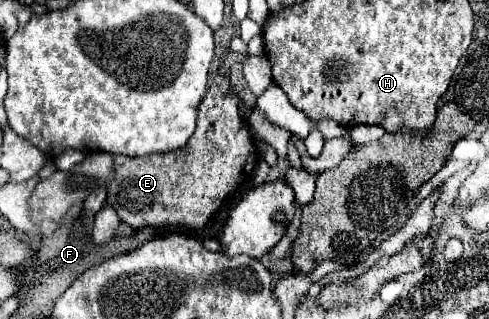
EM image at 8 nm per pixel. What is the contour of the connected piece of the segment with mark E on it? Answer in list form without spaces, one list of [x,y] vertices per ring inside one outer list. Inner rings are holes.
[[[212,86],[200,102],[196,134],[182,150],[140,158],[114,156],[114,176],[108,182],[106,202],[118,212],[118,218],[134,230],[146,226],[206,228],[224,198],[244,182],[258,162],[250,126],[240,118],[238,104],[236,94],[224,94],[218,86]]]

